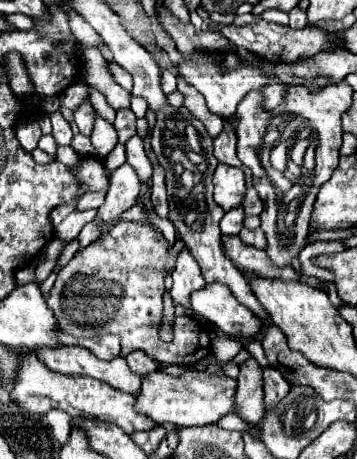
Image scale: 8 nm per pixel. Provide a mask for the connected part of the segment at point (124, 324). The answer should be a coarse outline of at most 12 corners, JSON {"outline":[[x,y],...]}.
{"outline":[[118,221],[60,269],[60,331],[114,333],[120,357],[160,365],[208,353],[196,319],[160,339],[162,233]]}

